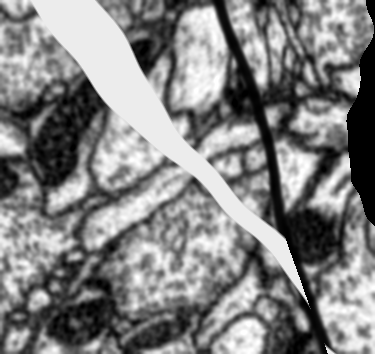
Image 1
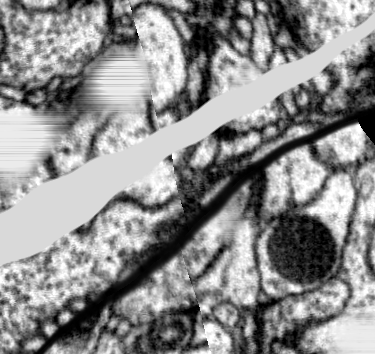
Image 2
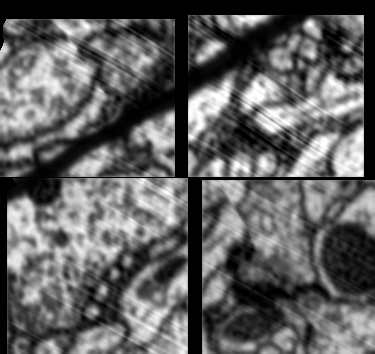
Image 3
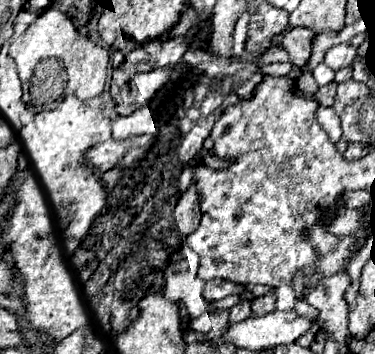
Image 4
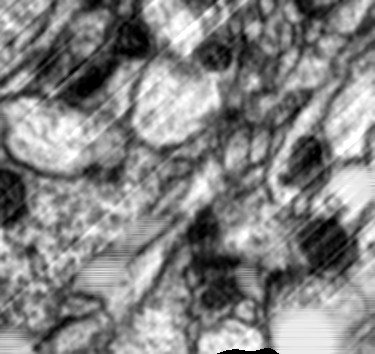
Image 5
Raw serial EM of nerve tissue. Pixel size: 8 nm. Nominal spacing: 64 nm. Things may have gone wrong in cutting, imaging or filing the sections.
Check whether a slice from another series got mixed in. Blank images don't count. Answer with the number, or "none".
4

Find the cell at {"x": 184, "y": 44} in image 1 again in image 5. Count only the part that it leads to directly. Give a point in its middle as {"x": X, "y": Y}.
{"x": 177, "y": 29}

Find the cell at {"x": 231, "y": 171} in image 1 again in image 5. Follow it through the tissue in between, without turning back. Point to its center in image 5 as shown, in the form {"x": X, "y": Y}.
{"x": 236, "y": 157}

